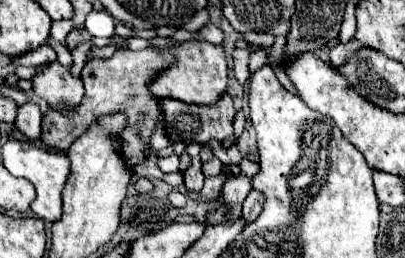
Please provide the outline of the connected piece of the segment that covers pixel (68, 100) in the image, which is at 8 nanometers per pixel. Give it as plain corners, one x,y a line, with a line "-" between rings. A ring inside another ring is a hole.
48,61
32,77
34,93
38,93
50,107
62,111
64,107
78,105
84,97
84,85
80,79
74,79
70,71
58,61
-
66,103
66,105
60,105

